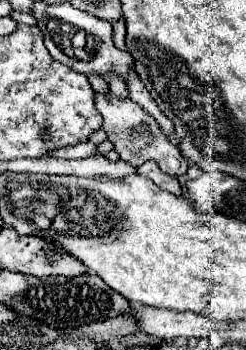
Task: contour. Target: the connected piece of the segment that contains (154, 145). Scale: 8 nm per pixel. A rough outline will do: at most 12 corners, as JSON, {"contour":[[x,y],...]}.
{"contour":[[96,94],[102,130],[124,162],[156,160],[170,176],[190,162],[130,98]]}

